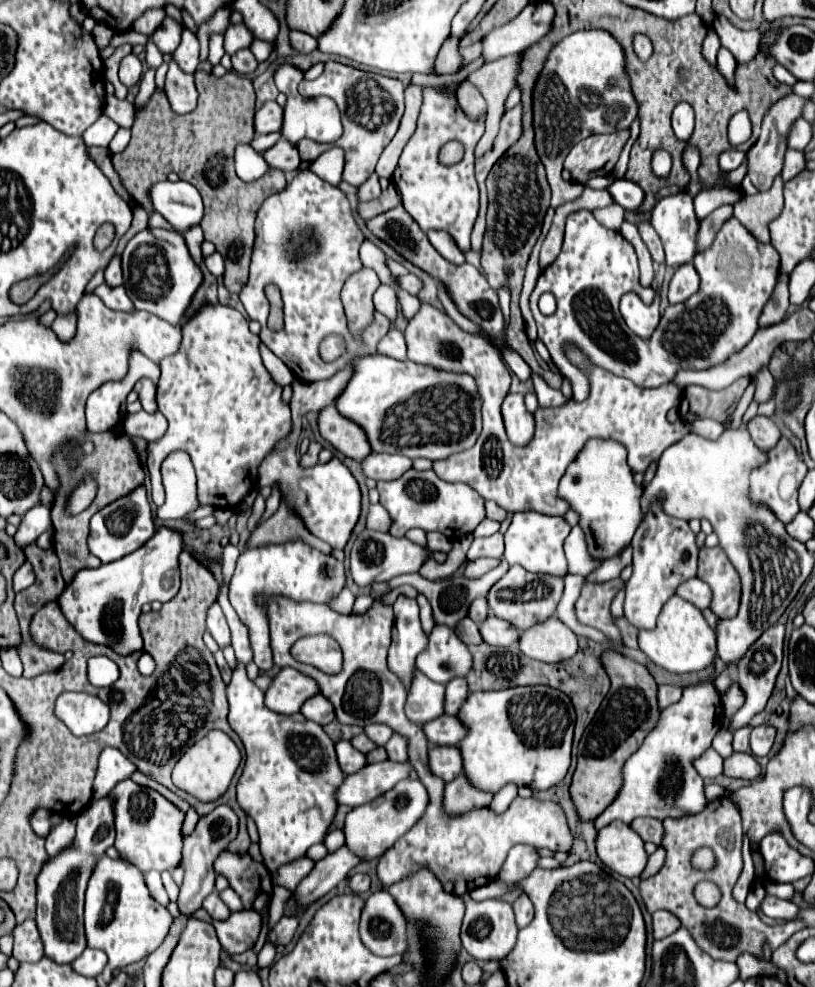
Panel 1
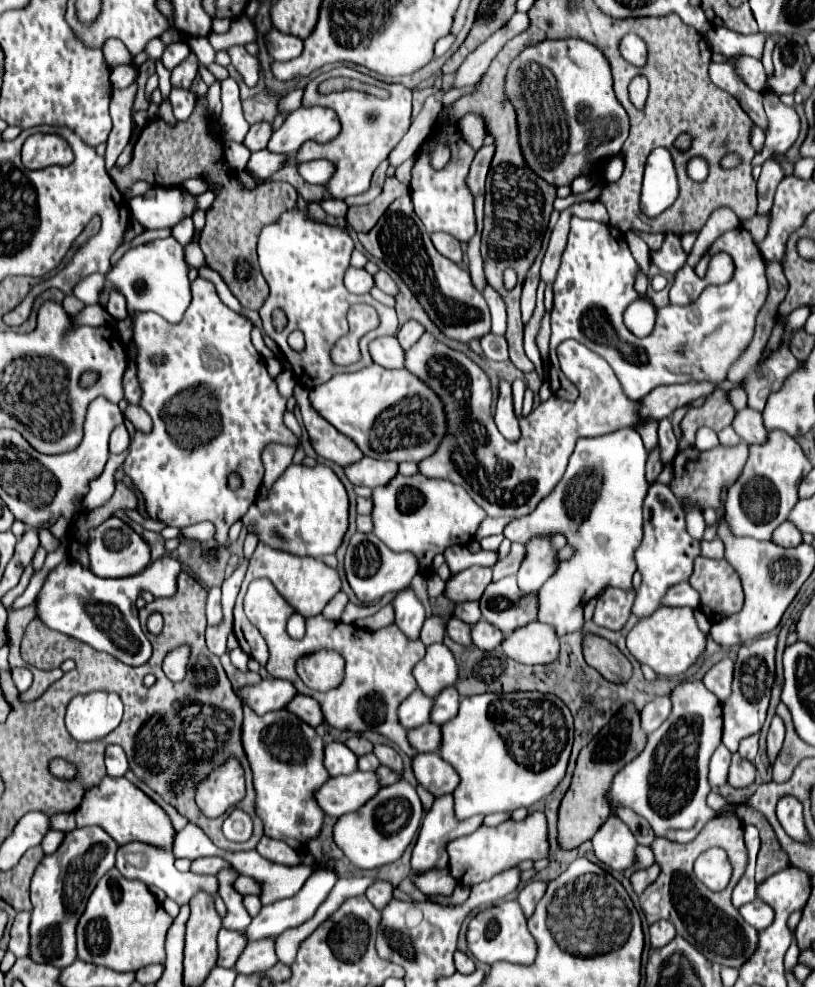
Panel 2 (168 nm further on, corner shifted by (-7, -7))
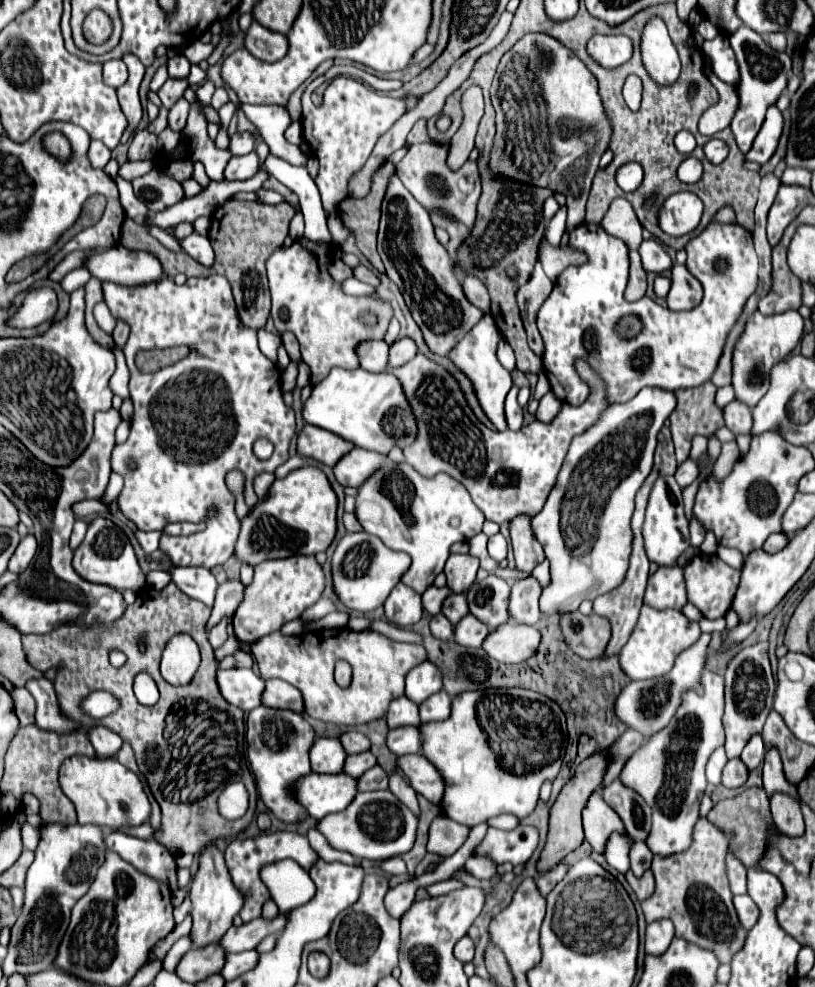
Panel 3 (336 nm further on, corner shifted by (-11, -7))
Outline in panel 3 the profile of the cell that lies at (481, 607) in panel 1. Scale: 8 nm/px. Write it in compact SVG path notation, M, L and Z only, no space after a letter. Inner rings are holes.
M450 594L450 596L442 602L442 614L444 614L452 624L458 624L458 622L468 614L466 596L464 596L464 594Z

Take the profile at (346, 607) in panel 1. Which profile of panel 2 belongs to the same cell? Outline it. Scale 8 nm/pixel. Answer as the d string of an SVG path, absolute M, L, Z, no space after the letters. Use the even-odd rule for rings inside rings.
M338 592L336 598L332 598L332 600L326 604L326 608L322 610L322 614L326 614L330 620L340 620L346 604L348 604L348 596L346 596L344 592Z

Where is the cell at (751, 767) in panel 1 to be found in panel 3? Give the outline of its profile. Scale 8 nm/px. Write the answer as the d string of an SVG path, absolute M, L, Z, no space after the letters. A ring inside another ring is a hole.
M740 758L728 760L728 764L724 766L724 772L722 772L722 786L740 788L740 786L744 786L746 780L748 780L748 768L744 766L744 762Z

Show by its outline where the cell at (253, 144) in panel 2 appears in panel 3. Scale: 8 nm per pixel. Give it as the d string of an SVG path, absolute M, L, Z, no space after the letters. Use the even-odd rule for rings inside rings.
M236 132L230 136L230 146L228 146L228 152L232 156L244 156L248 152L252 152L256 146L256 138L248 132Z

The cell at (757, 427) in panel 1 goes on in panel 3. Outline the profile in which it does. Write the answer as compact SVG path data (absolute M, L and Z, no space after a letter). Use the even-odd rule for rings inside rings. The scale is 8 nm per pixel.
M738 400L726 404L722 408L726 428L730 428L734 434L750 434L750 408Z

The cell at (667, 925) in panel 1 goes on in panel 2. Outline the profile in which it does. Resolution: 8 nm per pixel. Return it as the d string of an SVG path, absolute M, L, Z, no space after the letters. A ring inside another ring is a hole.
M658 920L656 924L650 926L650 944L652 944L652 948L666 946L674 936L676 936L674 924L668 922L668 920Z

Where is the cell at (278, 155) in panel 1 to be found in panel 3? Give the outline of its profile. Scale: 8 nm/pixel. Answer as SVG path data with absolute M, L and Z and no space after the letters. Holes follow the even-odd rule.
M250 152L246 156L232 156L224 168L226 180L248 180L258 172L258 154Z

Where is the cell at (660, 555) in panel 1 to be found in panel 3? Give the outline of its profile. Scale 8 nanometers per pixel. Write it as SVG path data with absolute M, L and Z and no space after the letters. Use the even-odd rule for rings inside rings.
M660 476L654 482L654 488L648 498L646 522L642 526L642 534L644 534L644 546L646 546L648 560L660 566L674 566L678 556L690 546L688 520L684 516L684 504L682 504L682 490L676 484L674 476Z

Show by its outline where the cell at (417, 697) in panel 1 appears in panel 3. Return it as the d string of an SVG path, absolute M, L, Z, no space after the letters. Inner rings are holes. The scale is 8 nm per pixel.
M406 696L396 698L394 702L390 702L390 708L386 712L386 724L390 730L400 726L418 726L418 706L414 706L414 702L410 702Z

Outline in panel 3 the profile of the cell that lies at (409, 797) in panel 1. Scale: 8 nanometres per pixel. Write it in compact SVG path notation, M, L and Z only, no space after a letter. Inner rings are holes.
M378 790L356 794L346 810L324 816L316 828L336 850L350 852L360 860L388 860L408 852L414 846L418 818L400 806L398 798L394 798L390 790Z

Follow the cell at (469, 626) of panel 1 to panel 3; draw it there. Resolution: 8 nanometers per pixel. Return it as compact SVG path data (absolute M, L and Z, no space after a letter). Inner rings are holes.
M436 614L430 620L430 632L438 640L450 640L454 634L454 626L448 622L448 618L444 614Z

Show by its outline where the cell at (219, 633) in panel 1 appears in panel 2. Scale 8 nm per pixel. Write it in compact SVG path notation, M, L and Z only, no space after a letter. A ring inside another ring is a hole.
M208 588L208 602L206 602L208 626L222 624L222 602L220 602L220 588Z

